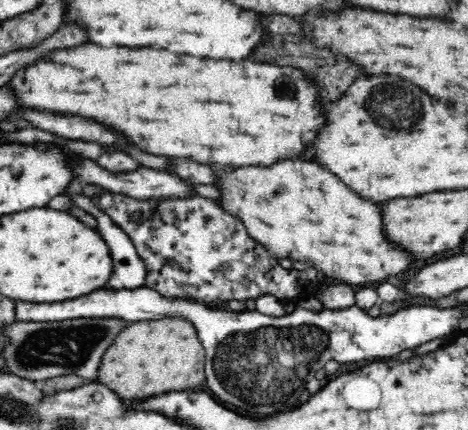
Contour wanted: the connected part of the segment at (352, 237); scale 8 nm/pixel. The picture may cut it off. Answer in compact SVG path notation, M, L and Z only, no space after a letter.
M287 158L277 160L273 166L261 166L261 164L257 166L249 164L241 168L211 166L211 170L215 174L213 186L219 188L221 192L221 200L217 206L229 216L239 218L249 238L255 240L259 246L263 246L267 254L273 258L289 258L293 262L309 264L315 270L321 270L325 276L337 278L343 284L355 288L375 282L383 284L387 282L387 278L405 274L415 264L415 260L409 254L397 250L397 246L393 246L385 238L377 202L359 198L355 192L347 190L347 186L343 186L339 178L335 178L331 172L327 172L323 166L315 162Z

